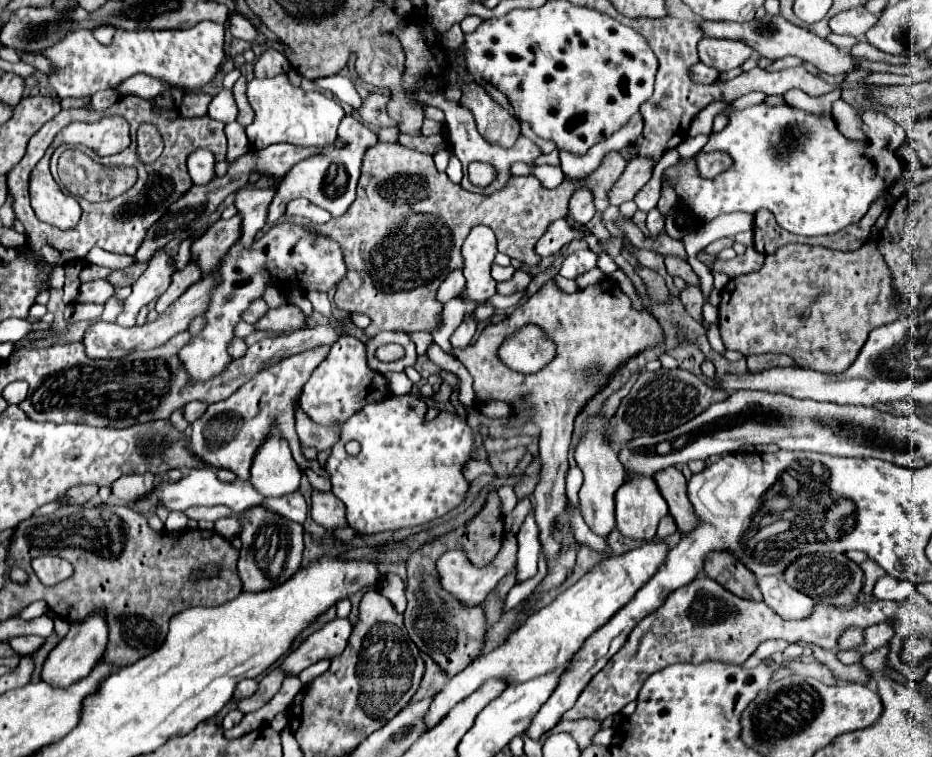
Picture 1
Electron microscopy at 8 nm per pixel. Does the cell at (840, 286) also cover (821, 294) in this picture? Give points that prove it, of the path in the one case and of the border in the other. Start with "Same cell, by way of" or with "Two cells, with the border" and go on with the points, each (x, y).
Same cell, by way of (830, 289)

